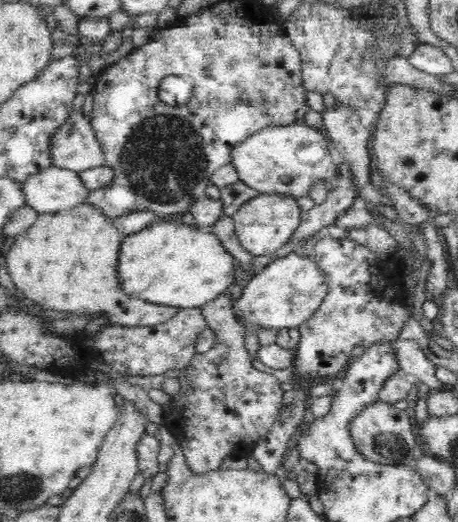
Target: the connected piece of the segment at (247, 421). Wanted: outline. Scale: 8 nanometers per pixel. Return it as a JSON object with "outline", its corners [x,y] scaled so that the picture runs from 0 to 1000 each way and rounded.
{"outline":[[[507,561],[485,567],[469,580],[443,586],[441,598],[454,615],[454,625],[467,630],[476,659],[448,678],[430,678],[426,690],[410,705],[402,707],[402,722],[419,743],[400,757],[376,759],[369,784],[391,791],[393,803],[410,803],[415,808],[367,808],[376,812],[380,831],[393,858],[408,881],[408,897],[417,908],[450,908],[450,904],[480,900],[480,887],[493,874],[541,875],[568,839],[594,828],[594,816],[607,808],[607,797],[616,789],[622,768],[622,751],[616,747],[616,732],[581,713],[566,713],[550,699],[546,678],[537,670],[533,646],[539,632],[524,625],[509,598]]]}

